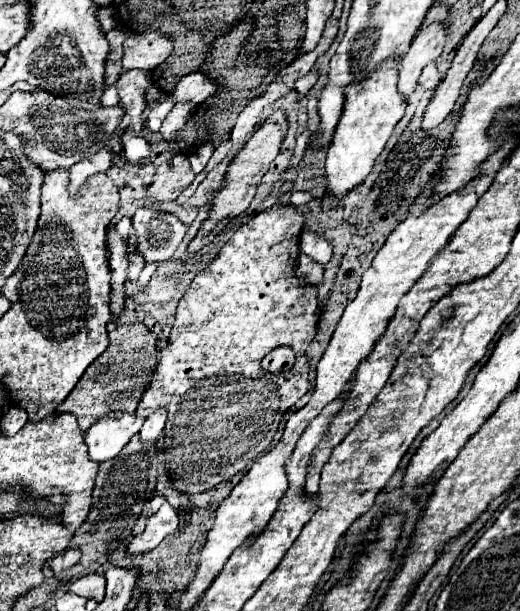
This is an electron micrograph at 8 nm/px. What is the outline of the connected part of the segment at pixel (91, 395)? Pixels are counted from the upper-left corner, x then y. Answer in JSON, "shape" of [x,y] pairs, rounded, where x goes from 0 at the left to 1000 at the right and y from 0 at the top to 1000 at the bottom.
{"shape":[[[279,530],[229,534],[210,543],[210,556],[213,563],[198,583],[190,583],[190,589],[167,602],[144,642],[137,642],[110,668],[112,674],[148,681],[160,707],[167,707],[171,697],[190,684],[229,684],[237,678],[256,678],[302,596],[302,550]]]}

